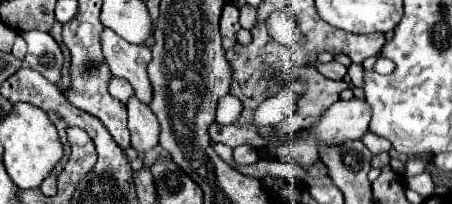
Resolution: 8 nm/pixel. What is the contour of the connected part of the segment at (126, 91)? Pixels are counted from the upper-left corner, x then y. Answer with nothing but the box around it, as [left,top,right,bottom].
[108,75,134,103]

